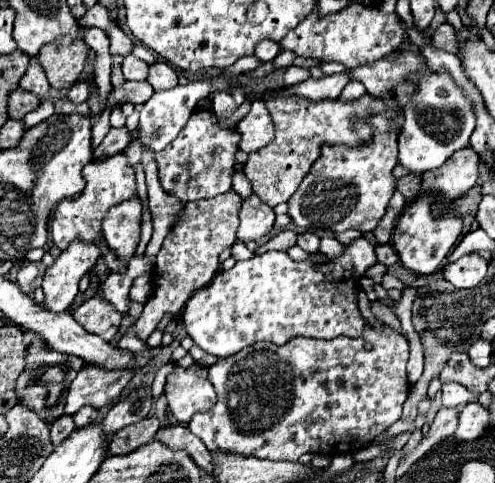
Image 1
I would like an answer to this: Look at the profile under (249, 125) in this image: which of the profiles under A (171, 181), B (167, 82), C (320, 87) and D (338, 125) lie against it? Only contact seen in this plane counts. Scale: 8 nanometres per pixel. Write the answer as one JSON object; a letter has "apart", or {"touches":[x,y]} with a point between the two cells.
{"A":{"touches":[239,137]},"B":"apart","C":"apart","D":{"touches":[273,127]}}

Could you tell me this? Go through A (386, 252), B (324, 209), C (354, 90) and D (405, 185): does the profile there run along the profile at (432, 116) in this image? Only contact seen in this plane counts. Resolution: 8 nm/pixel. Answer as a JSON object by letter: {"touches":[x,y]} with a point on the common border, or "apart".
{"A":"apart","B":{"touches":[397,147]},"C":"apart","D":{"touches":[414,175]}}

